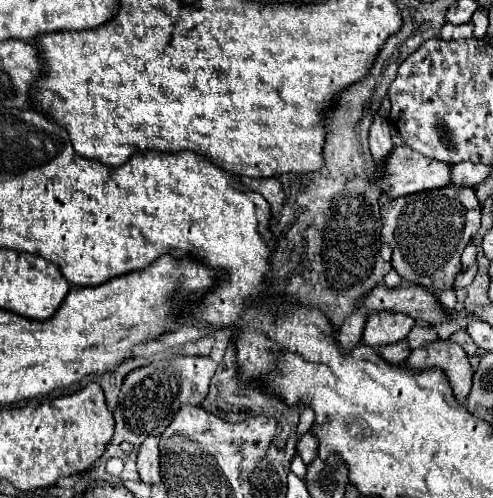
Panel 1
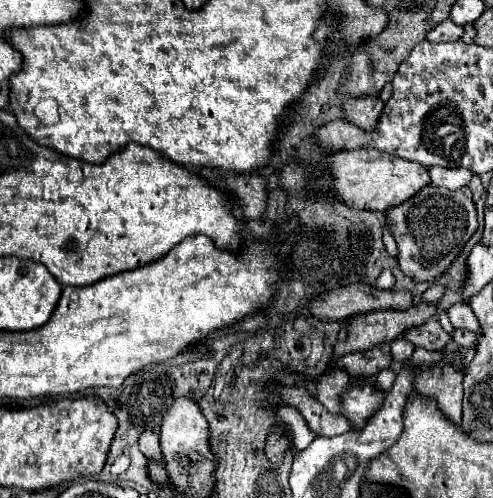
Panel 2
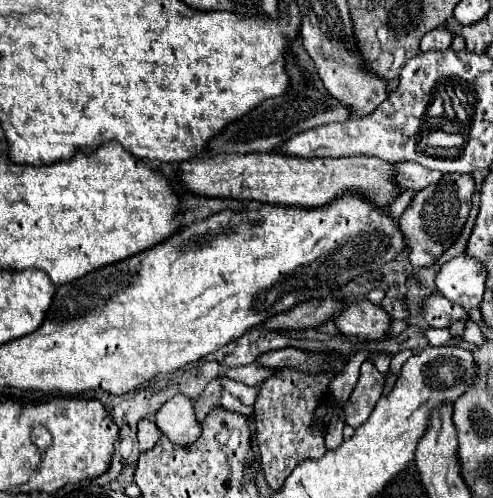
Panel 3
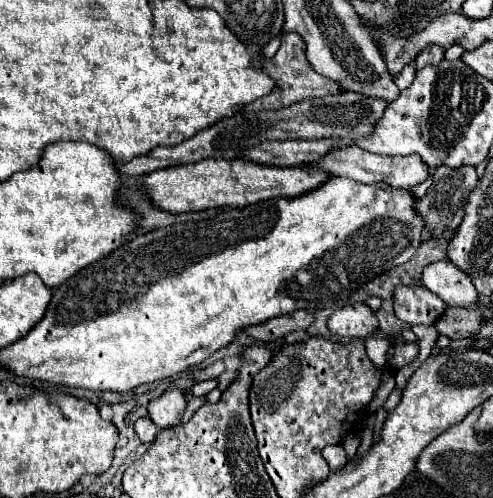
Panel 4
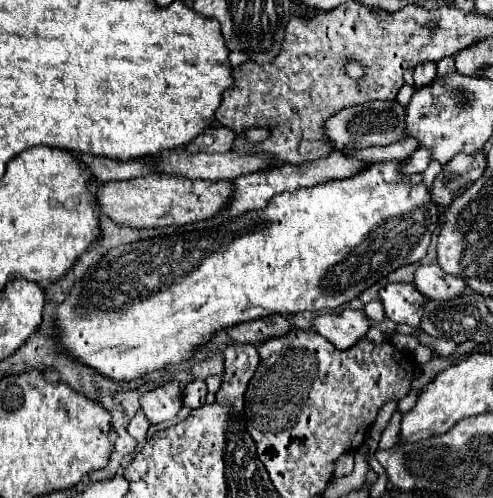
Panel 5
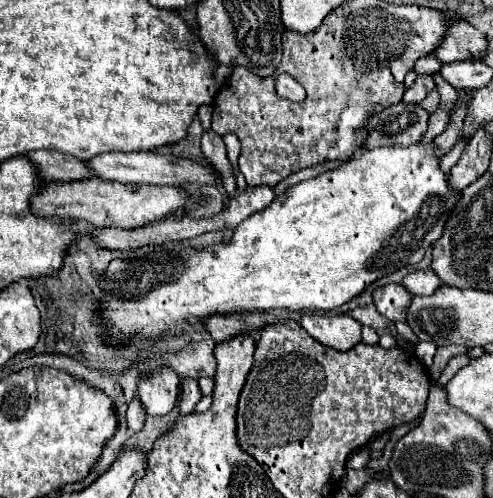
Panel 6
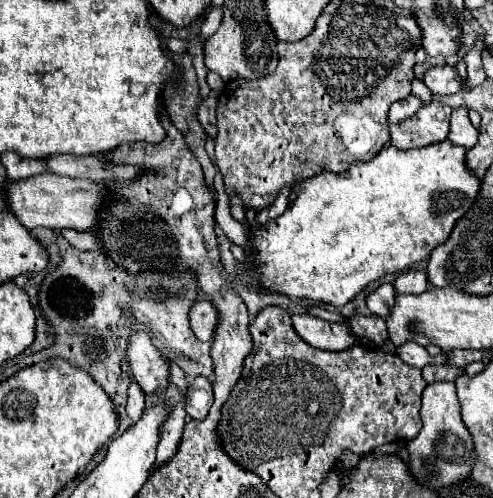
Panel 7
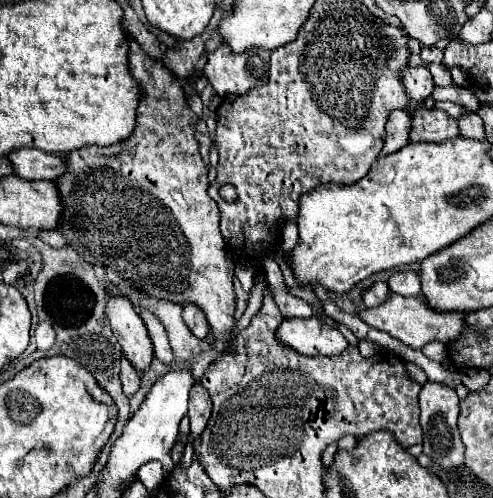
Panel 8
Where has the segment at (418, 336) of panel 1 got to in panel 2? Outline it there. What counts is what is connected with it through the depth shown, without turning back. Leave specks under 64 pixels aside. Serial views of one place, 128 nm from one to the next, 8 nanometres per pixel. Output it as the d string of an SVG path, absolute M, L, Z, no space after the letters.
M402 338L394 340L390 348L392 348L394 362L408 362L408 360L410 360L410 356L412 356L412 352L414 352L414 344L410 344L410 342L402 340Z

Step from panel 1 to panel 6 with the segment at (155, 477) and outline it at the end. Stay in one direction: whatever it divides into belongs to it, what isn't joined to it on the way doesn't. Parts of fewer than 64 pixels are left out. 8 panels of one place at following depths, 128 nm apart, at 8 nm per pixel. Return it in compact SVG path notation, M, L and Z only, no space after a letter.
M134 398L128 406L128 428L132 432L138 432L138 430L142 430L142 426L144 426L144 408L142 408L140 400Z

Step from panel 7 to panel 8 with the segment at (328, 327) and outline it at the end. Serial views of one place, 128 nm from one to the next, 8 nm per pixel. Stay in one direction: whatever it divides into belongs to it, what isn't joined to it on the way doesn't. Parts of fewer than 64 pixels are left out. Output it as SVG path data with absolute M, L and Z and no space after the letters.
M284 318L276 330L276 340L302 356L336 356L348 348L348 340L336 328L328 328L318 318Z

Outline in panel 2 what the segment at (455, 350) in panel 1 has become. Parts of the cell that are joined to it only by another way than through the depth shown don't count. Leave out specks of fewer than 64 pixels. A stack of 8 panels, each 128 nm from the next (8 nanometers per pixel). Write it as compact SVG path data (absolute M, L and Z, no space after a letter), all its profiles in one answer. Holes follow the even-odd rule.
M448 364L422 372L416 378L416 390L428 400L436 400L438 410L454 426L460 426L462 418L462 378L464 374ZM384 370L384 372L380 372L376 378L368 378L368 382L370 384L374 384L378 390L382 390L382 392L386 392L386 390L390 390L390 386L394 384L394 378L396 378L396 374L392 372L392 370Z

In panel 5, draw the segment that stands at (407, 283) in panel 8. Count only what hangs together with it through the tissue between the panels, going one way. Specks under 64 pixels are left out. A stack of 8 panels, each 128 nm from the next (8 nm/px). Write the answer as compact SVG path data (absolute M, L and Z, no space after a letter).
M438 264L420 266L414 274L414 286L426 298L436 298L436 300L450 300L452 296L460 296L466 290L464 280L448 276L438 268Z

